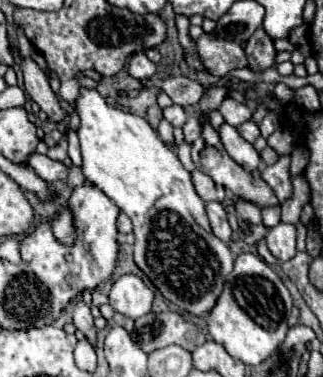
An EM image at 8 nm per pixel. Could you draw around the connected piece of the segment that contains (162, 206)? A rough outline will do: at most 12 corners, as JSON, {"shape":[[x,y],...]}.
{"shape":[[81,89],[83,175],[135,263],[207,317],[233,269],[191,173],[137,115]]}

